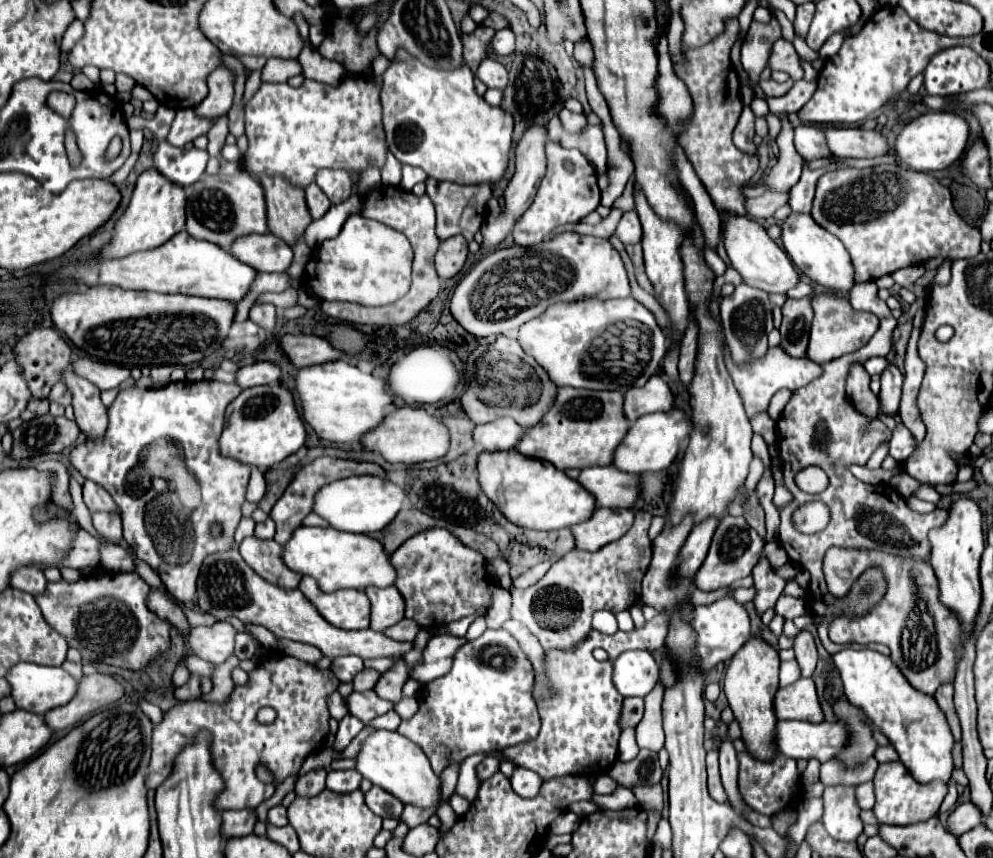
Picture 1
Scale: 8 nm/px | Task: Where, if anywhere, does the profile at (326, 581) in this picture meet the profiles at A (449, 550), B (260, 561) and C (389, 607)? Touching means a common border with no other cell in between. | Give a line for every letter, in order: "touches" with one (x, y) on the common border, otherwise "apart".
A: touches (394, 567)
B: touches (288, 566)
C: touches (378, 587)

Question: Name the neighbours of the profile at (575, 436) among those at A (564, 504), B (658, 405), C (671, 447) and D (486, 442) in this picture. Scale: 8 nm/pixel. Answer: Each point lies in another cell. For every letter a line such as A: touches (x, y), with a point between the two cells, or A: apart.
A: touches (539, 459)
B: touches (623, 411)
C: touches (619, 444)
D: touches (520, 438)

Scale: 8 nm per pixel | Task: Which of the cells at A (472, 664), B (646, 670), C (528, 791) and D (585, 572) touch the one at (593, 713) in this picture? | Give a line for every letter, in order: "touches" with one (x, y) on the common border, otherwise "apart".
A: touches (537, 733)
B: touches (613, 668)
C: touches (532, 771)
D: touches (571, 649)

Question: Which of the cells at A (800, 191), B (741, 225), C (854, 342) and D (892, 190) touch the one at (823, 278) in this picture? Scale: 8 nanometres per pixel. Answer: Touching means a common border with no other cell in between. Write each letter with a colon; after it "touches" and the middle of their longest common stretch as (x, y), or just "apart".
A: touches (802, 213)
B: touches (790, 258)
C: touches (837, 293)
D: touches (840, 241)

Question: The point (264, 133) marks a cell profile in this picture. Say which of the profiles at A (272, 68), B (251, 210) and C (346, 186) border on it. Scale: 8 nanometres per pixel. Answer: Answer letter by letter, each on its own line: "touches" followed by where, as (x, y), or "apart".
A: touches (274, 82)
B: touches (249, 173)
C: touches (330, 169)

